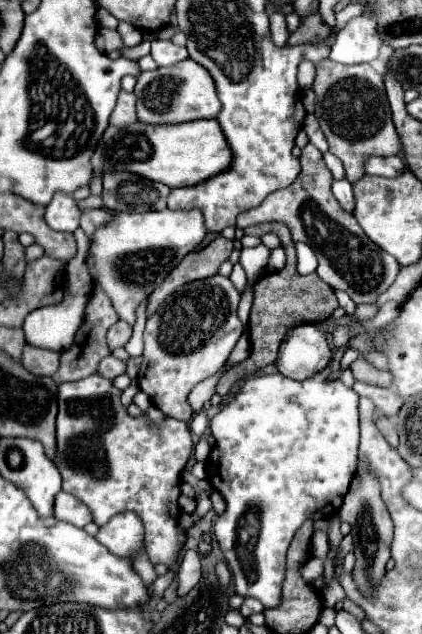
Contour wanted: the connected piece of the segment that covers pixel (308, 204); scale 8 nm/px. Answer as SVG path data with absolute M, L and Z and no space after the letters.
M307 143L301 149L301 173L293 181L293 185L267 195L261 205L241 213L237 217L237 227L245 229L249 225L265 221L287 223L293 241L303 241L315 251L319 259L317 275L327 285L351 293L349 297L353 301L375 303L377 297L395 281L401 265L389 253L371 243L371 239L363 233L353 215L343 213L343 209L339 209L339 203L331 193L331 185L333 177L323 163L321 151L313 143Z

